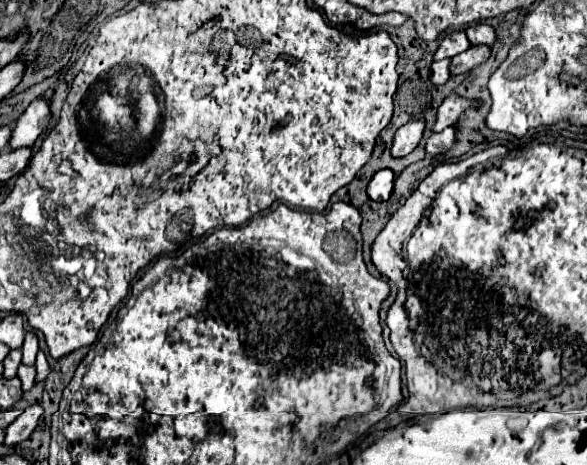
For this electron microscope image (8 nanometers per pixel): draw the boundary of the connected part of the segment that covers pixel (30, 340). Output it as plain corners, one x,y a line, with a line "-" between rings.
26,333
24,345
22,345
22,363
26,363
26,365
34,363
36,353
38,353
38,339
34,333

